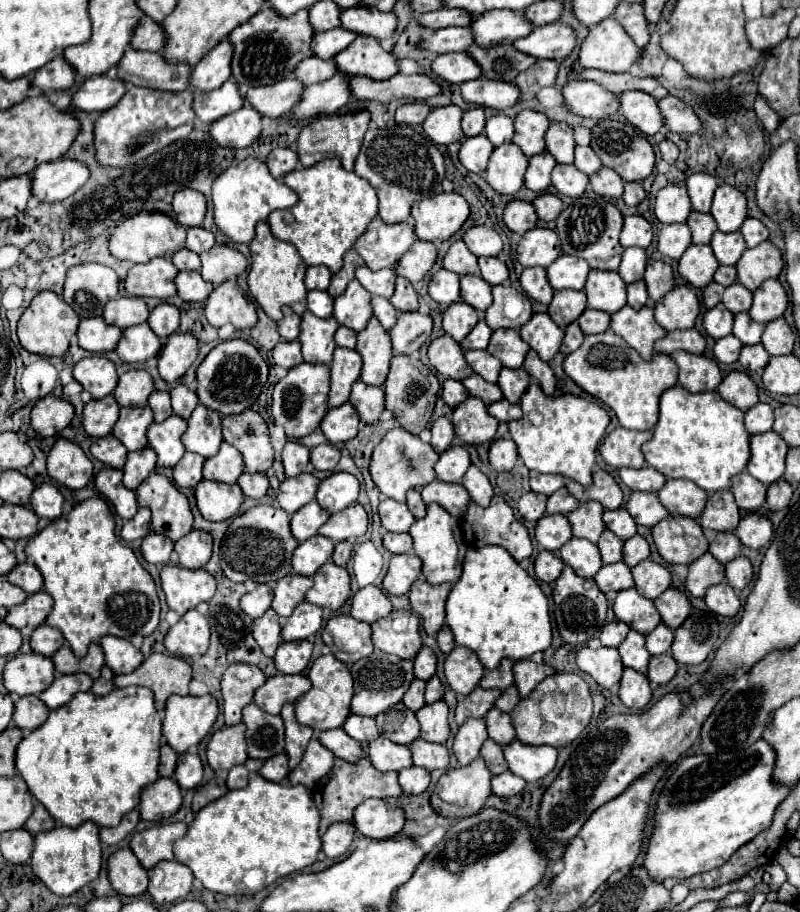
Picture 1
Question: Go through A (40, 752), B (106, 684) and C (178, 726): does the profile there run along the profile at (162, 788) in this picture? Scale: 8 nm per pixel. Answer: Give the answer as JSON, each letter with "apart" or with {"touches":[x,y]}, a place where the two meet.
{"A":{"touches":[143,789]},"B":"apart","C":"apart"}

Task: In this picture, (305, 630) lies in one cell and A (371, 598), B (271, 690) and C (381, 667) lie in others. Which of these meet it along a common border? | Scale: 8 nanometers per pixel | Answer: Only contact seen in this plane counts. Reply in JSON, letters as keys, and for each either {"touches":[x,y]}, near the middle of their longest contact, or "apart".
{"A":"apart","B":"apart","C":"apart"}

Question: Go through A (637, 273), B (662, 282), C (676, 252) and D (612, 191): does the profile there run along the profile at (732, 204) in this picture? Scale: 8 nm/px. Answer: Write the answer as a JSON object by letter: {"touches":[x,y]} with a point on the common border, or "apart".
{"A":"apart","B":"apart","C":"apart","D":"apart"}

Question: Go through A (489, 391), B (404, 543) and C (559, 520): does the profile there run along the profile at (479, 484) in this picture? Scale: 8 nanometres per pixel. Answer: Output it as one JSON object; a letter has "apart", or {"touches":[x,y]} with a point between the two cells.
{"A":"apart","B":"apart","C":"apart"}

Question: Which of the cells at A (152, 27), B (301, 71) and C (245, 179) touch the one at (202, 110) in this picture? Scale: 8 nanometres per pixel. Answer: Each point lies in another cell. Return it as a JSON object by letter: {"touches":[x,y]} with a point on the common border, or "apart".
{"A":"apart","B":"apart","C":"apart"}

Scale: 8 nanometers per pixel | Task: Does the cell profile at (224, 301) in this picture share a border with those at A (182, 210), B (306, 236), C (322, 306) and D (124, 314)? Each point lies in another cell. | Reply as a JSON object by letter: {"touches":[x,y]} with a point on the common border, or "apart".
{"A":"apart","B":"apart","C":"apart","D":"apart"}

